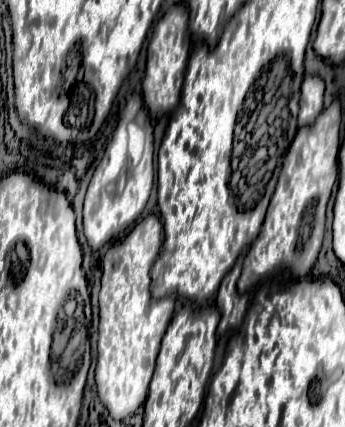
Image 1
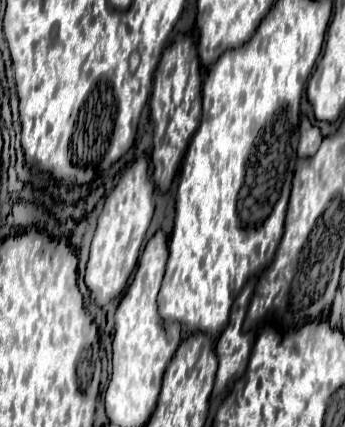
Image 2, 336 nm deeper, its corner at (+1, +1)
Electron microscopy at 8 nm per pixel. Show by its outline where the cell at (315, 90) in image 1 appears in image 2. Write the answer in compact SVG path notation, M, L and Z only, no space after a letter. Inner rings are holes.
M303 119L301 125L299 125L299 147L297 147L297 155L299 157L315 155L315 151L321 145L321 141L323 141L323 135L321 135L319 127L315 127L307 119Z

